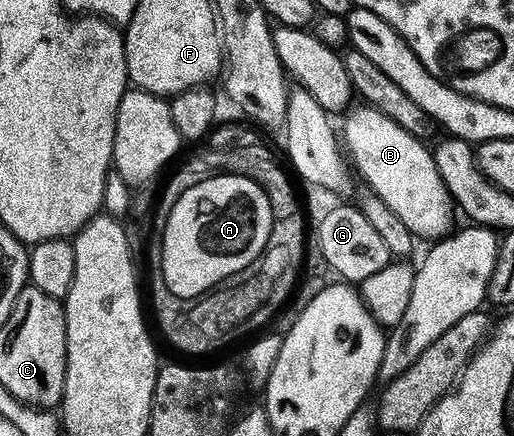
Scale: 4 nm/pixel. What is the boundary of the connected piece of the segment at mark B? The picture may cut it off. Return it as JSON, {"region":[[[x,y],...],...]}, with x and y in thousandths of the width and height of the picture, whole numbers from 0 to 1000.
{"region":[[[726,245],[708,248],[683,248],[671,261],[673,280],[661,287],[661,314],[687,385],[704,394],[706,411],[728,431],[726,450],[761,477],[807,546],[870,541],[879,525],[875,514],[883,507],[887,472],[856,411],[842,349],[755,264]]]}

